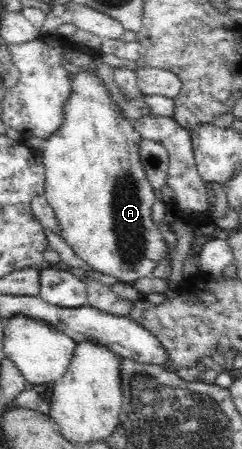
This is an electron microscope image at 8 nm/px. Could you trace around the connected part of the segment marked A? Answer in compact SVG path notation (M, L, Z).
M80 67L80 71L77 71L75 68L71 68L71 70L72 72L68 76L70 76L70 83L72 83L70 89L72 93L70 93L70 99L66 99L66 105L64 105L64 120L62 121L62 125L58 127L58 131L54 131L54 135L50 135L48 139L44 139L38 148L45 167L45 192L43 196L53 207L59 223L59 236L72 248L72 251L82 261L86 262L88 266L92 267L92 270L96 270L96 272L104 275L110 275L110 277L120 280L122 284L132 286L132 283L134 284L136 280L151 276L153 270L156 269L159 262L164 258L165 250L167 249L167 243L164 237L161 235L157 224L152 220L152 205L154 205L156 197L154 196L154 188L146 177L146 172L142 167L138 153L138 143L140 143L143 137L133 126L132 121L117 110L118 105L112 100L108 88L106 88L103 81L94 72L83 69L82 67Z

